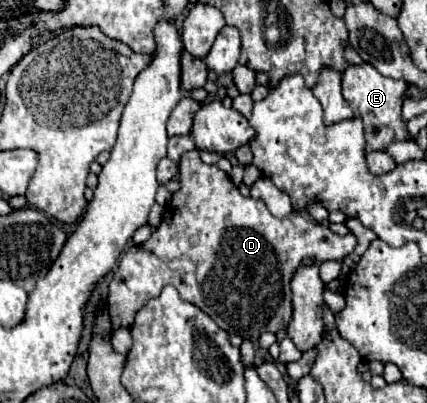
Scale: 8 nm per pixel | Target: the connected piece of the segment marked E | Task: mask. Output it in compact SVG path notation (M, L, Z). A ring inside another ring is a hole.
M362 64L352 66L348 72L342 74L342 96L350 104L356 118L364 122L364 138L366 138L366 152L378 150L384 152L388 144L394 140L406 140L406 124L402 120L402 102L408 84L404 80L388 80L382 76L374 66Z

